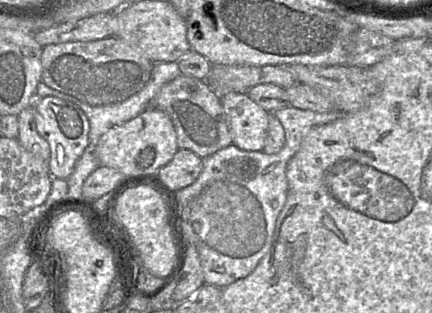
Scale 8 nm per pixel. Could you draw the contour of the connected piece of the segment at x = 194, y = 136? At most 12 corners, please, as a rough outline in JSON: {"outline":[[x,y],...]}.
{"outline":[[180,74],[150,107],[171,119],[179,149],[206,158],[232,144],[220,97]]}

